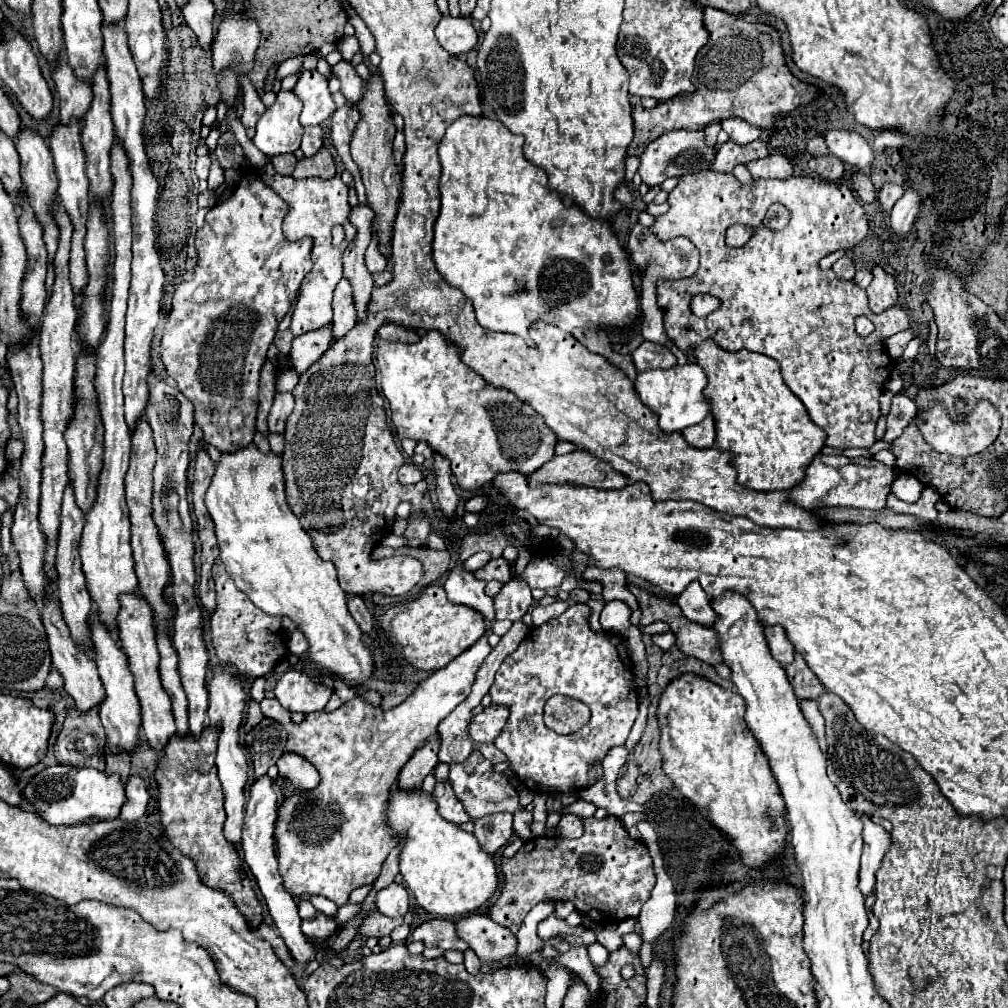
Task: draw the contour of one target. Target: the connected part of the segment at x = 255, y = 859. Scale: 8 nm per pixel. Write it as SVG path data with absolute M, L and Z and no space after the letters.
M268 775L260 777L252 787L250 787L250 797L248 797L248 807L246 807L246 817L244 817L244 835L242 835L242 849L244 849L244 859L252 871L252 875L256 877L256 883L264 895L264 901L268 905L268 911L274 919L276 929L280 931L292 959L300 961L300 963L310 963L312 959L316 959L316 941L306 939L302 929L300 929L300 917L298 917L298 909L294 903L294 897L284 889L282 877L278 873L278 861L276 861L276 851L274 851L274 823L276 823L276 789L270 781Z

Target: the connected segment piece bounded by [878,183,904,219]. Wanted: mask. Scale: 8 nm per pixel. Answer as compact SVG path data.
M884 183L882 187L880 187L880 191L878 191L878 201L880 201L880 205L882 205L882 213L884 213L884 219L888 219L890 217L890 211L892 211L892 205L902 197L902 193L904 193L904 189L900 187L900 185L896 185L896 183Z

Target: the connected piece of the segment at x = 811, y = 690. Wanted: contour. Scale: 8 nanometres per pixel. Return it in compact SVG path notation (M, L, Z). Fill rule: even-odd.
M800 653L794 655L794 661L786 667L786 673L788 673L788 679L790 679L790 683L794 687L794 693L796 693L796 697L800 701L802 699L818 699L824 693L822 683L806 667L806 663L804 663Z

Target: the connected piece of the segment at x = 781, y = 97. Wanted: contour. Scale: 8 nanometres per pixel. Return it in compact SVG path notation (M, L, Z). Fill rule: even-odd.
M704 9L704 23L710 33L708 43L698 51L696 57L696 69L698 73L698 89L690 95L678 95L674 99L668 99L660 103L654 109L644 109L642 105L636 105L632 109L632 119L634 119L634 139L628 145L628 155L640 155L654 139L658 139L662 133L672 131L672 129L692 129L700 131L710 123L728 119L728 117L742 117L748 123L756 127L770 127L774 125L776 115L788 115L792 109L810 103L818 89L814 85L798 81L786 67L782 47L780 47L780 35L774 27L762 25L762 23L748 23L744 19L736 19L734 15L720 13L716 9Z

